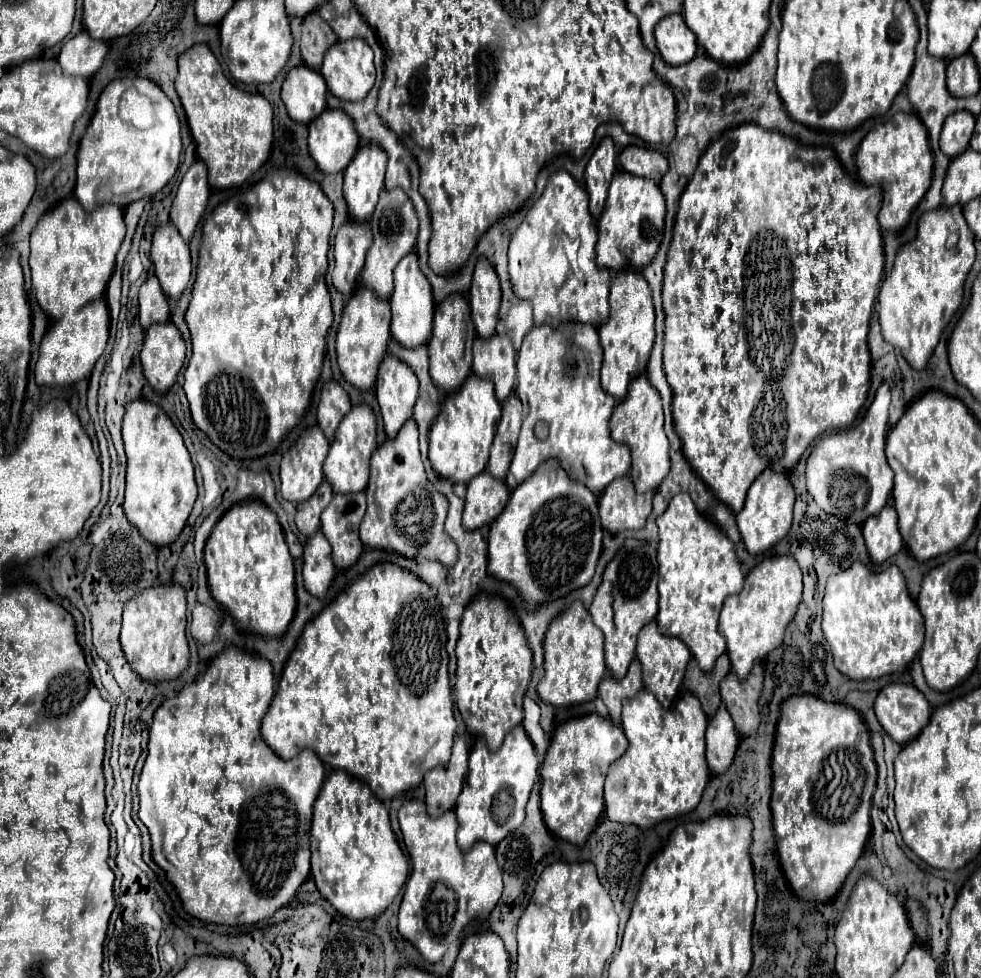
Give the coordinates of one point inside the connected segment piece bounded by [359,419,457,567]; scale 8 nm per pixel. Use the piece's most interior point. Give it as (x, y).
(405, 513)

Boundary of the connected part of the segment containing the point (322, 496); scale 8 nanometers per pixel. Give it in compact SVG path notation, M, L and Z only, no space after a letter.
M323 481L315 495L311 495L307 501L299 503L297 505L297 515L295 515L295 525L299 529L301 535L309 537L311 533L315 533L319 529L319 517L321 517L321 511L329 505L333 497L333 489L327 481Z

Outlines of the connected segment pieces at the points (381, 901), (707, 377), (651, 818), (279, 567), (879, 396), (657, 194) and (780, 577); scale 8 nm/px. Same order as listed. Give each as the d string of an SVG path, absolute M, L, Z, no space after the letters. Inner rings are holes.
M343 769L331 771L313 807L311 877L321 895L349 919L375 919L407 881L407 859L389 825L387 807Z
M753 123L727 129L719 139L711 141L699 159L699 165L685 187L673 227L673 239L665 263L663 309L665 309L665 349L663 365L667 381L673 389L673 423L681 437L683 453L695 473L713 489L713 493L735 513L743 509L747 489L773 463L775 469L793 469L805 449L823 433L849 427L857 411L867 399L871 357L867 347L869 319L879 293L883 275L883 241L877 223L881 207L881 189L863 187L847 179L841 163L831 149L811 147L777 131L767 131Z
M643 689L631 701L623 701L621 727L629 739L629 747L609 767L605 779L605 817L645 829L663 819L691 813L709 783L705 761L707 715L699 699L683 689L673 711L663 711L659 701Z
M245 499L235 503L223 517L215 523L207 543L205 543L205 565L207 565L207 579L211 595L231 613L235 623L241 629L277 637L283 635L293 619L295 613L295 567L289 547L283 537L283 529L277 521L277 515L263 505L259 499Z
M883 381L875 393L871 407L859 425L827 435L819 439L815 449L807 459L807 491L815 503L841 521L861 525L867 517L879 513L887 505L893 489L893 471L885 461L885 437L889 431L887 409L891 401L891 387Z
M617 171L597 223L597 263L607 269L641 269L657 253L665 225L665 199L655 181Z
M775 555L749 571L741 593L727 597L721 609L719 631L727 639L727 655L737 677L747 677L757 659L765 659L781 645L783 631L801 601L801 589L801 569L797 561L789 555Z

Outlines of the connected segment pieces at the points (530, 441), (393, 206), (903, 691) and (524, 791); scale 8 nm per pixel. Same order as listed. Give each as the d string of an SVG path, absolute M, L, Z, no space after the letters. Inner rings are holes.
M545 323L525 335L517 357L519 385L515 391L523 403L525 419L509 467L519 483L549 457L557 457L571 477L585 483L597 497L611 481L629 471L627 445L619 445L609 433L609 417L617 401L599 383L601 363L603 353L593 325L561 323L551 327Z
M385 189L379 195L377 209L371 217L371 229L373 229L375 241L373 241L371 249L367 251L367 261L365 261L365 267L361 273L363 285L373 289L379 297L391 295L391 291L393 291L393 269L407 253L411 253L415 249L417 227L419 227L419 221L417 221L413 203L405 195L405 191L403 189L391 189L391 191Z
M891 683L879 691L875 713L889 737L905 745L929 723L931 705L915 685Z
M517 725L507 733L501 749L491 753L483 739L477 739L469 755L469 773L463 783L463 791L455 805L459 821L457 843L461 849L469 849L477 841L497 845L507 833L515 831L525 819L525 805L533 785L539 781L539 761L535 747L531 745L523 725Z

